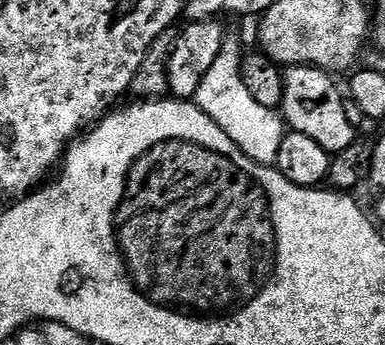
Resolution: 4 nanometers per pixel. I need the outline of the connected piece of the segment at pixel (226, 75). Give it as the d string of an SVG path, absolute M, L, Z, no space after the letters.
M232 36L225 37L222 52L218 52L218 60L214 60L210 72L206 72L206 80L202 80L202 88L198 88L194 99L196 105L242 148L250 160L263 166L275 166L278 160L278 148L282 148L282 140L286 133L286 123L279 113L270 108L262 108L242 80L242 64L245 51L240 50L240 42Z

